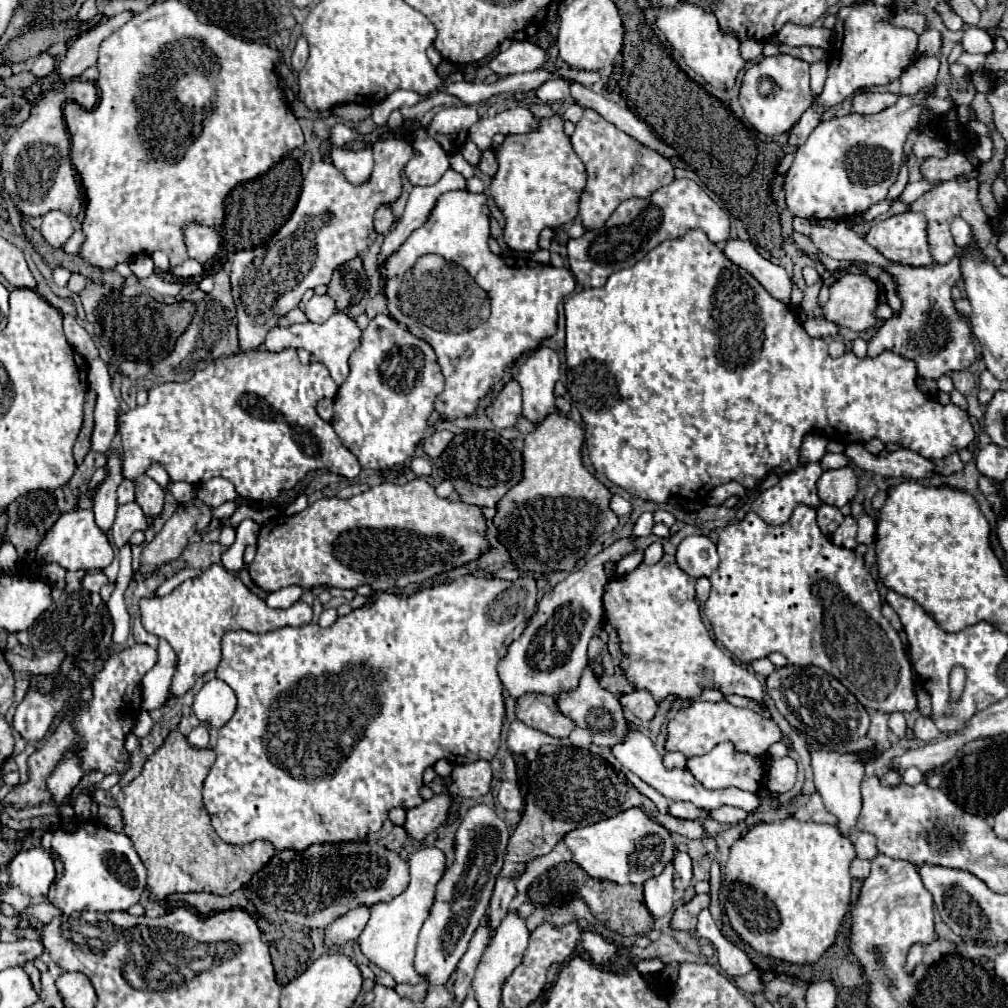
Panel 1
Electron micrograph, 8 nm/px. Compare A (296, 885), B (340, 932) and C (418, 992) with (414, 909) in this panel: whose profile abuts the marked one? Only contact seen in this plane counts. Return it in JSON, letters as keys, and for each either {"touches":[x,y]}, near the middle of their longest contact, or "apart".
{"A":{"touches":[401,892]},"B":{"touches":[365,924]},"C":{"touches":[410,984]}}

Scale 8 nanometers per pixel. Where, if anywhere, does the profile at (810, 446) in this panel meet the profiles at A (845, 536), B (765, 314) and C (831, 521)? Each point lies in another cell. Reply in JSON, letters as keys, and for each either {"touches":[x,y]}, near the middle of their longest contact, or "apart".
{"A":"apart","B":{"touches":[804,437]},"C":"apart"}

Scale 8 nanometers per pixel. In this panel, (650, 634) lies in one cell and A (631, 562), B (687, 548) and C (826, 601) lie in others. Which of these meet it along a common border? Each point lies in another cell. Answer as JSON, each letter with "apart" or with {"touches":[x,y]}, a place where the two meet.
{"A":{"touches":[629,571]},"B":{"touches":[682,569]},"C":{"touches":[714,638]}}

